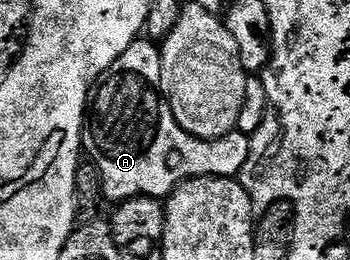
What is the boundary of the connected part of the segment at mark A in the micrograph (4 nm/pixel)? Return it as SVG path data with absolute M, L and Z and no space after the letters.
M140 38L134 40L129 46L129 50L125 50L125 54L121 54L121 58L117 58L113 62L113 66L109 66L109 70L104 72L98 81L97 87L93 92L93 99L89 104L89 123L85 128L85 152L89 155L90 163L101 174L103 179L103 194L108 201L122 202L132 200L138 196L153 196L156 198L166 198L187 180L195 180L199 176L230 176L238 177L239 172L245 166L245 162L249 158L249 150L251 149L251 136L246 132L234 131L228 136L222 136L216 140L202 140L196 136L189 135L185 130L181 130L181 126L177 126L177 118L173 118L173 110L168 106L166 100L163 99L163 93L160 92L161 86L161 51L150 39Z

